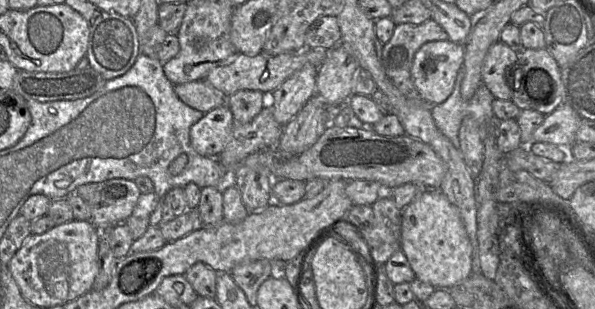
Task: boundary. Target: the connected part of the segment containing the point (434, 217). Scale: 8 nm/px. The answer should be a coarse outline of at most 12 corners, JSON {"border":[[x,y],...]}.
{"border":[[438,190],[402,210],[415,278],[449,289],[472,273],[460,214]]}

